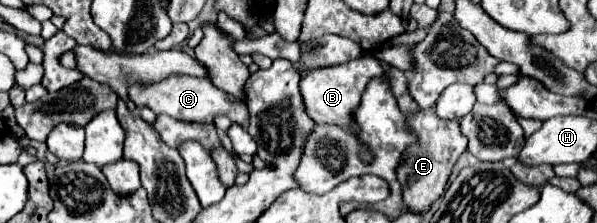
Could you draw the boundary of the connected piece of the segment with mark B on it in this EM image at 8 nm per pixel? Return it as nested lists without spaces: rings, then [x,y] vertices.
[[[365,56],[341,66],[309,72],[305,78],[301,78],[301,94],[307,106],[307,114],[317,124],[339,126],[351,134],[359,134],[359,126],[355,122],[355,108],[359,106],[361,96],[371,78],[383,78],[383,68],[379,66],[377,58],[365,58]]]

